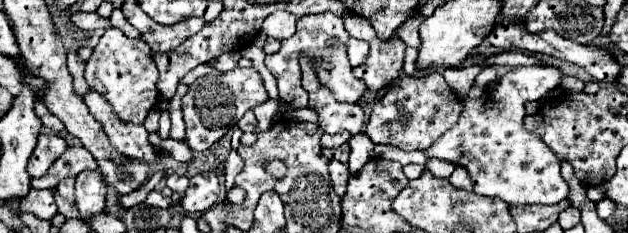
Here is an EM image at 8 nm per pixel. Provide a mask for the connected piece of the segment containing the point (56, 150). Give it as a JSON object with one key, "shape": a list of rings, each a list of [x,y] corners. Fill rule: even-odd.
{"shape":[[[42,132],[38,136],[38,144],[28,160],[28,174],[38,178],[42,174],[46,174],[46,170],[52,166],[52,162],[66,150],[66,142],[64,138],[60,138],[58,134],[48,134],[48,132]]]}

